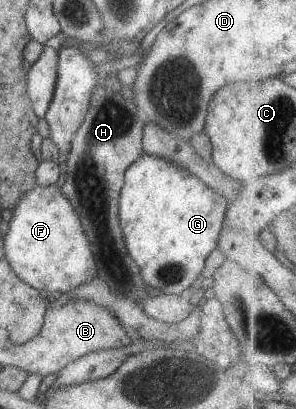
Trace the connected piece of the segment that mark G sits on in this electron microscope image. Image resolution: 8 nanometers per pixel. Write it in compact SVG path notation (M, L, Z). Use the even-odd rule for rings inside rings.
M145 154L126 169L122 181L117 217L128 257L138 267L141 281L151 292L183 295L194 281L200 279L205 260L216 248L228 199L216 194L184 169Z

